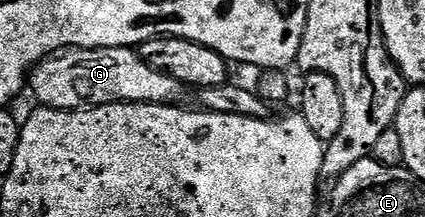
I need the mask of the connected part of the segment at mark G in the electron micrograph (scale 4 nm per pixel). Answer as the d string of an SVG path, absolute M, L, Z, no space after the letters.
M76 47L49 56L33 68L28 79L29 90L34 90L37 101L43 107L55 107L61 111L80 111L87 107L103 107L109 103L165 103L178 105L188 95L188 88L176 77L156 69L132 47Z

